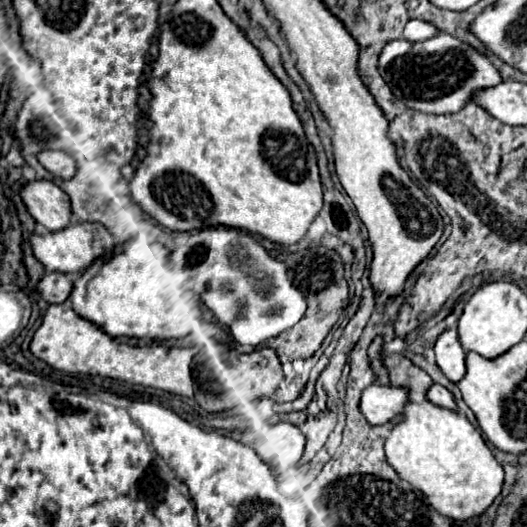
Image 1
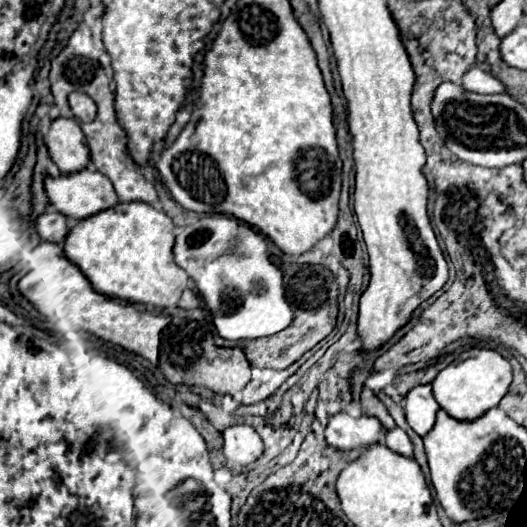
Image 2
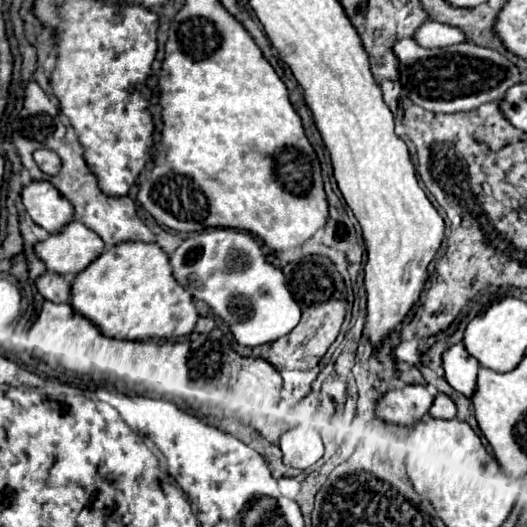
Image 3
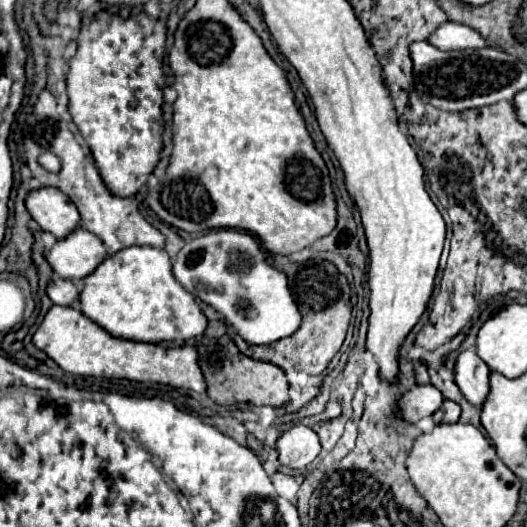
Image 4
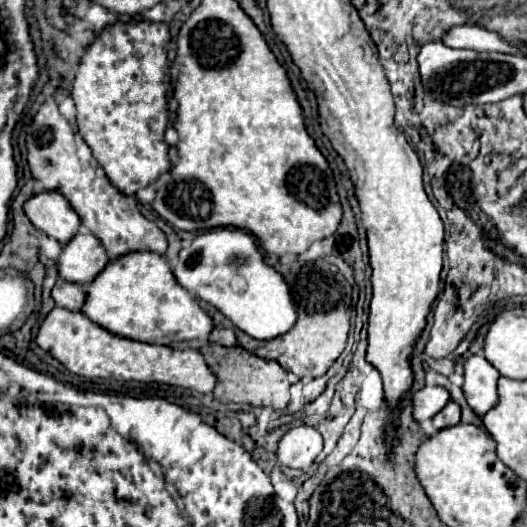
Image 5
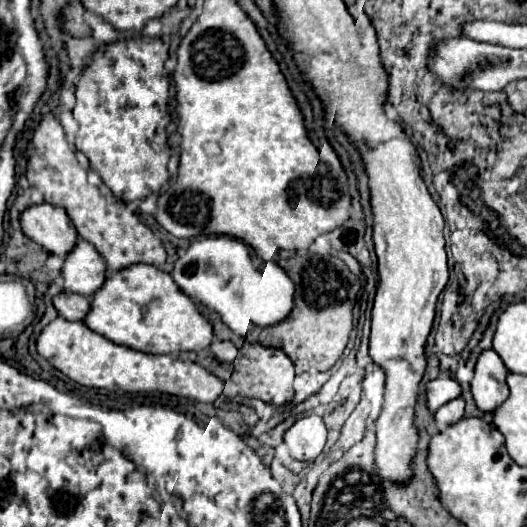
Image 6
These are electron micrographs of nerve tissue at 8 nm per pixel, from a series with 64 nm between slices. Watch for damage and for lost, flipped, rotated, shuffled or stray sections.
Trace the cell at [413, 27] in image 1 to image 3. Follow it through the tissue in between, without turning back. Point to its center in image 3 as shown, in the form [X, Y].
[433, 36]

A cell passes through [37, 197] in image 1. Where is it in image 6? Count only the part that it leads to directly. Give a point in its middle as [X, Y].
[46, 224]

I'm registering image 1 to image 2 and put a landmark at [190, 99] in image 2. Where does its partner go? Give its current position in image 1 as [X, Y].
[150, 122]

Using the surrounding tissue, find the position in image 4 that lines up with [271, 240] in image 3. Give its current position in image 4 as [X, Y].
[275, 241]

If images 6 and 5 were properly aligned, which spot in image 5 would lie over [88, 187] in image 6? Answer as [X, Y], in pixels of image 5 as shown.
[91, 179]

